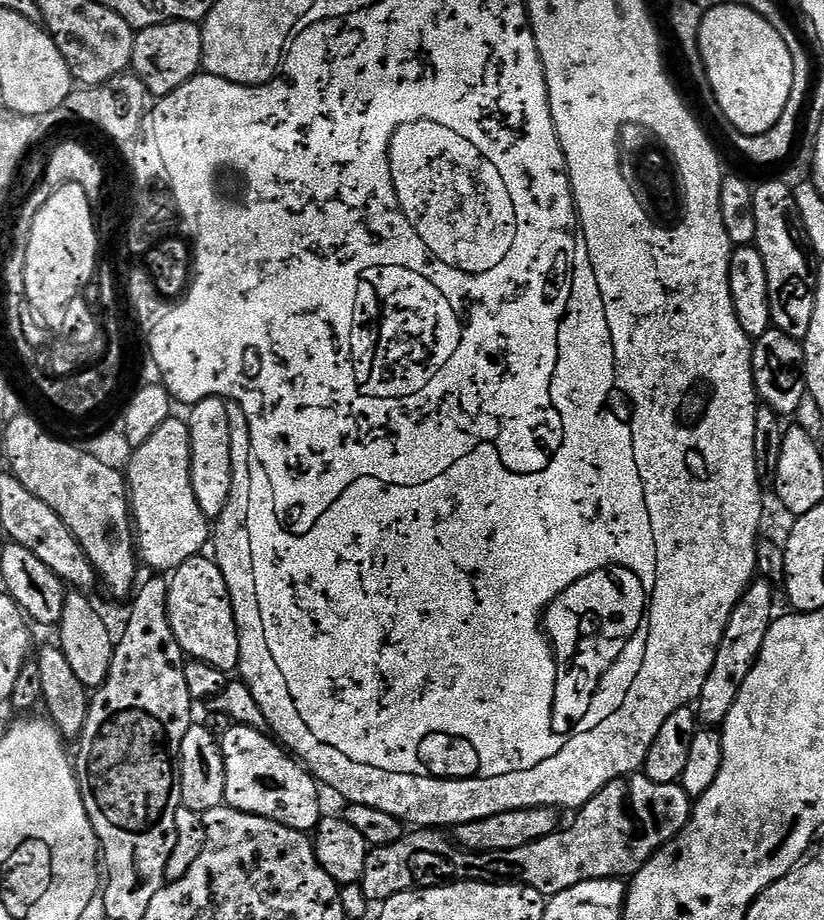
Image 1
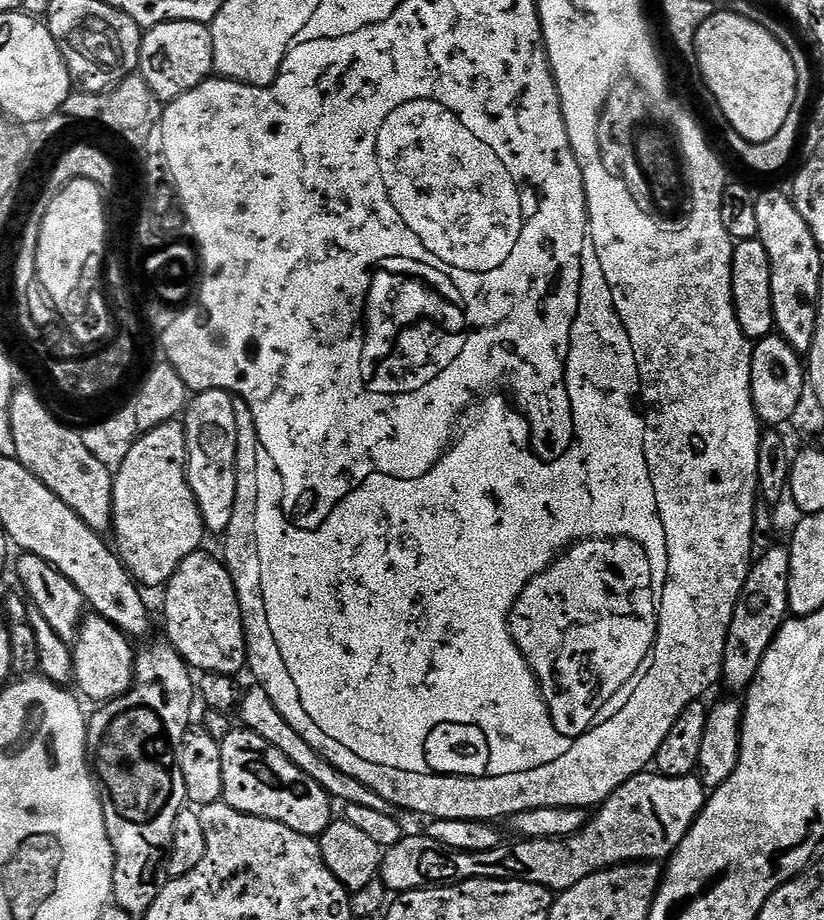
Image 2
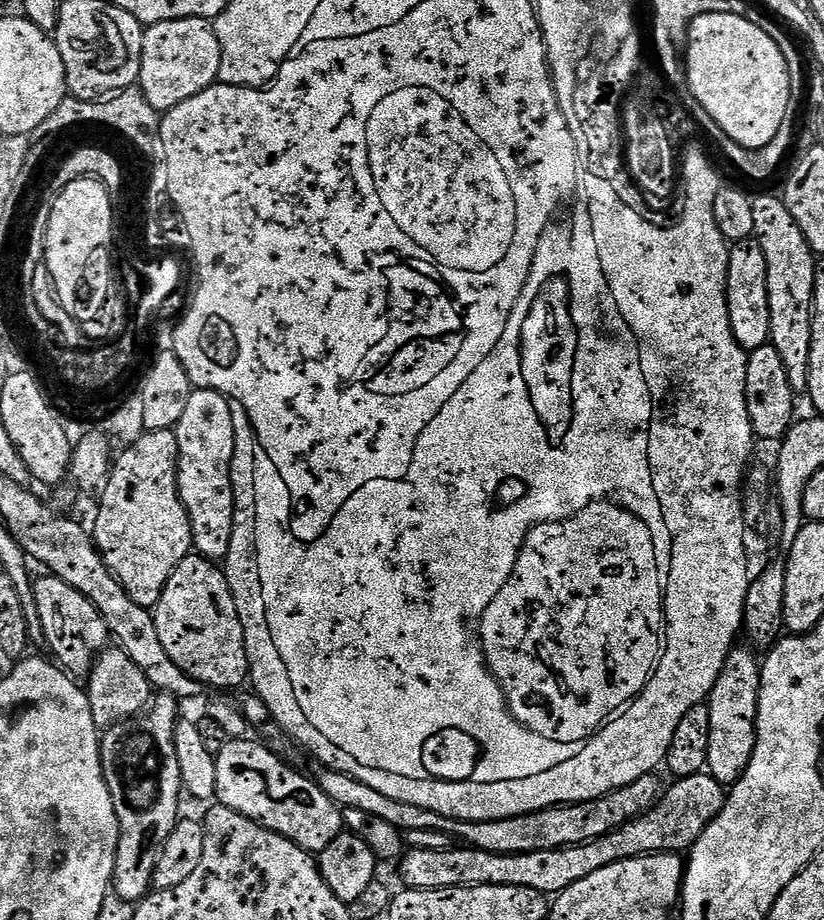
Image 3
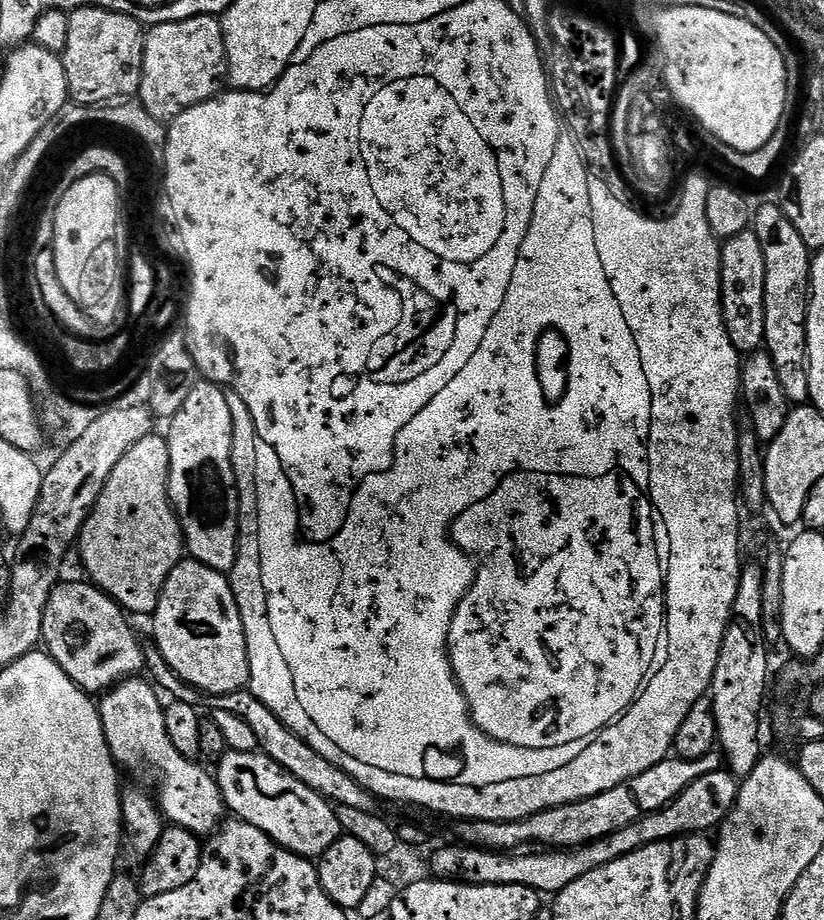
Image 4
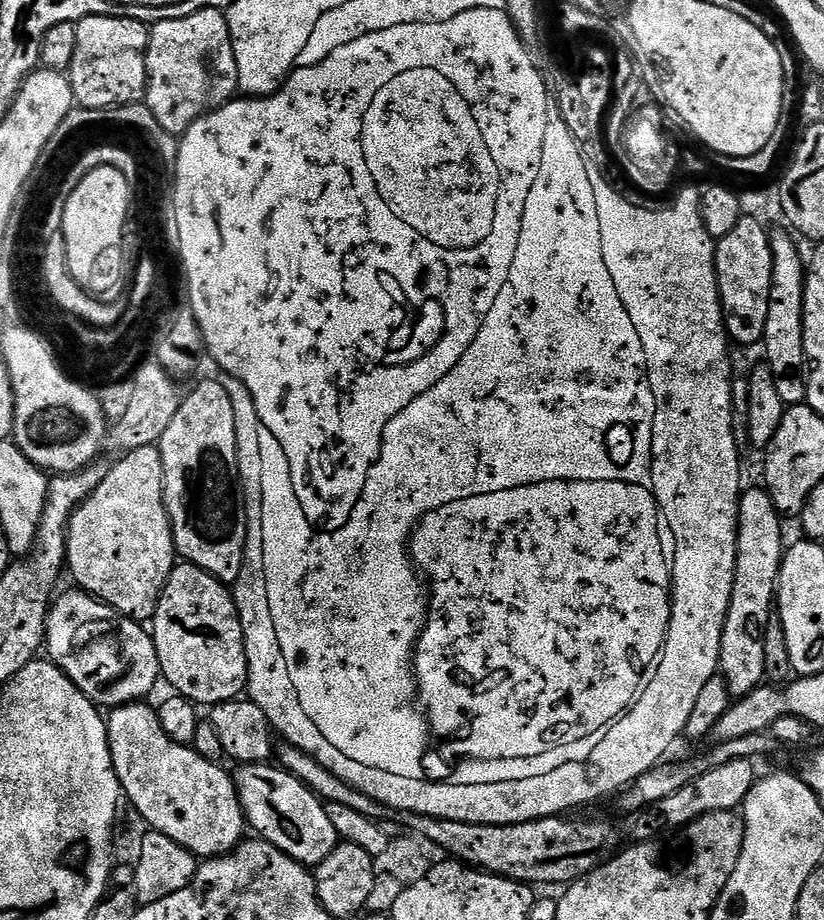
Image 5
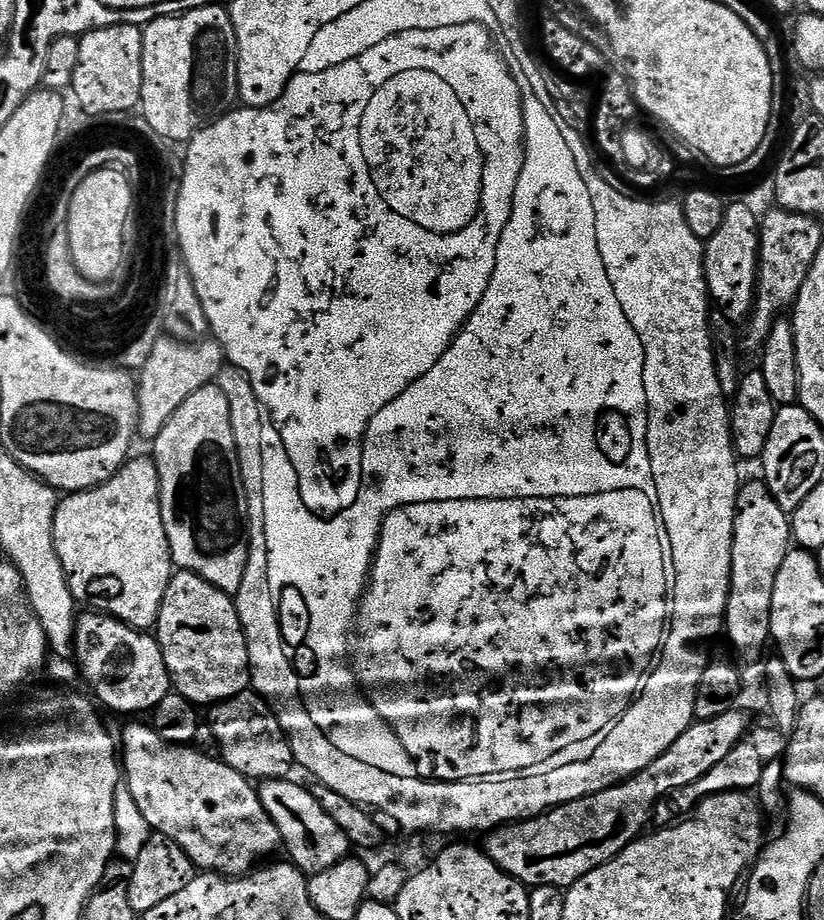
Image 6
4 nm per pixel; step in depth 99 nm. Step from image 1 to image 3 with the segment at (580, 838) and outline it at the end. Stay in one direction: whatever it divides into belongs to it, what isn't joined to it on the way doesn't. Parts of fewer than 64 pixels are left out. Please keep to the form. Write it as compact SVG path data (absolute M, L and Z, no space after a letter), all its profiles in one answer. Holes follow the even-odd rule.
M707 774L685 776L677 779L675 783L676 785L669 792L667 789L660 796L651 810L643 815L636 815L621 828L615 828L610 834L597 840L587 840L584 844L575 844L569 848L538 850L530 854L494 854L490 850L478 850L467 846L408 848L399 861L399 870L408 888L459 888L477 884L513 884L519 888L533 888L545 894L559 894L574 886L574 882L582 882L582 878L594 874L594 870L602 870L602 866L610 866L619 860L645 856L651 852L687 853L702 834L702 830L706 830L709 822L722 810L726 799L726 788Z

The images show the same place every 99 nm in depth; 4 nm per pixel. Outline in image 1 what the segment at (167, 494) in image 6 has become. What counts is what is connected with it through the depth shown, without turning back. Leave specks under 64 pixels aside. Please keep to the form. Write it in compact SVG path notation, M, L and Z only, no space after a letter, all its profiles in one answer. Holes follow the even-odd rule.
M211 396L191 405L186 423L192 443L192 485L194 498L202 506L204 515L218 518L230 498L232 485L232 451L230 450L230 417L226 415L227 403L221 397Z

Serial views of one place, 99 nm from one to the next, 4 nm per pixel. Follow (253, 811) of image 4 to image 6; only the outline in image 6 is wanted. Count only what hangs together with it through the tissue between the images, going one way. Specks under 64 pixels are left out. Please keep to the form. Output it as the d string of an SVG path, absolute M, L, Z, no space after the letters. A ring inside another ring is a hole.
M292 778L266 780L259 785L258 791L266 814L270 814L274 826L278 826L283 847L288 847L287 859L309 877L349 859L350 843L337 822L312 797L311 791L294 781Z

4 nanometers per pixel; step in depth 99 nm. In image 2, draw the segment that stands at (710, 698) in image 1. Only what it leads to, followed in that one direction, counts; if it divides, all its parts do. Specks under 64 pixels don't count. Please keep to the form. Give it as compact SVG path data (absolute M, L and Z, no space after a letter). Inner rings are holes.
M773 546L759 555L750 567L744 580L742 594L739 595L734 614L731 616L720 679L721 685L724 684L730 691L727 693L740 694L747 691L753 678L756 677L758 666L766 650L772 645L777 630L788 618L788 586L789 549Z

